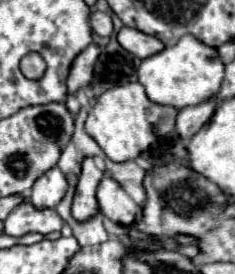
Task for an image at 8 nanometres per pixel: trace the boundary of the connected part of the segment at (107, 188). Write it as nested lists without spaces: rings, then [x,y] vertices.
[[[104,177],[98,187],[98,203],[102,215],[118,225],[130,227],[132,223],[136,223],[136,217],[142,217],[142,207],[136,205],[128,197],[128,193],[110,177]]]

